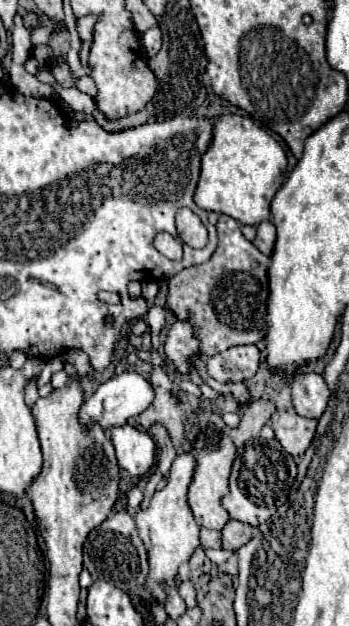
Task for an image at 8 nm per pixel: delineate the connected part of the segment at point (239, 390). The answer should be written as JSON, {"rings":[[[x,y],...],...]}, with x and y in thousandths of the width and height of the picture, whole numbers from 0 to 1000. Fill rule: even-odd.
{"rings":[[[619,610],[613,613],[619,617],[619,623],[625,626],[665,626],[670,633],[682,633],[693,642],[711,642],[711,623],[705,623],[705,617],[688,610],[688,613],[630,613],[630,610]]]}

